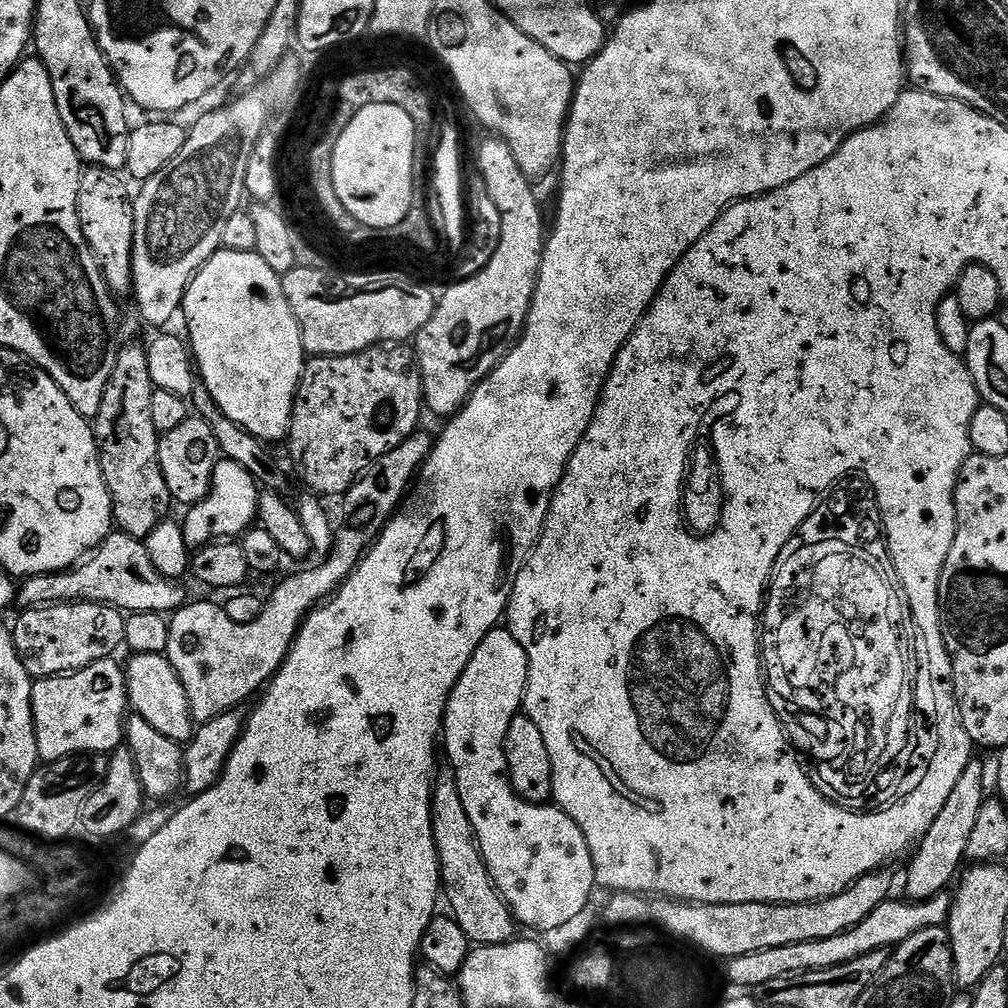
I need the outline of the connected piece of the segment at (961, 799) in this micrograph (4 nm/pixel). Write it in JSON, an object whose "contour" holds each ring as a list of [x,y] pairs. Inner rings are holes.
{"contour":[[[979,762],[968,764],[966,770],[962,770],[962,778],[958,778],[958,783],[954,785],[950,798],[946,798],[946,806],[942,806],[938,818],[934,818],[934,826],[926,830],[926,834],[911,853],[912,861],[909,862],[908,873],[904,876],[903,895],[907,899],[934,898],[934,894],[945,891],[949,887],[947,884],[951,885],[957,879],[961,871],[960,863],[965,863],[966,860],[970,834],[978,823],[978,810],[982,810],[985,799],[984,768]]]}

